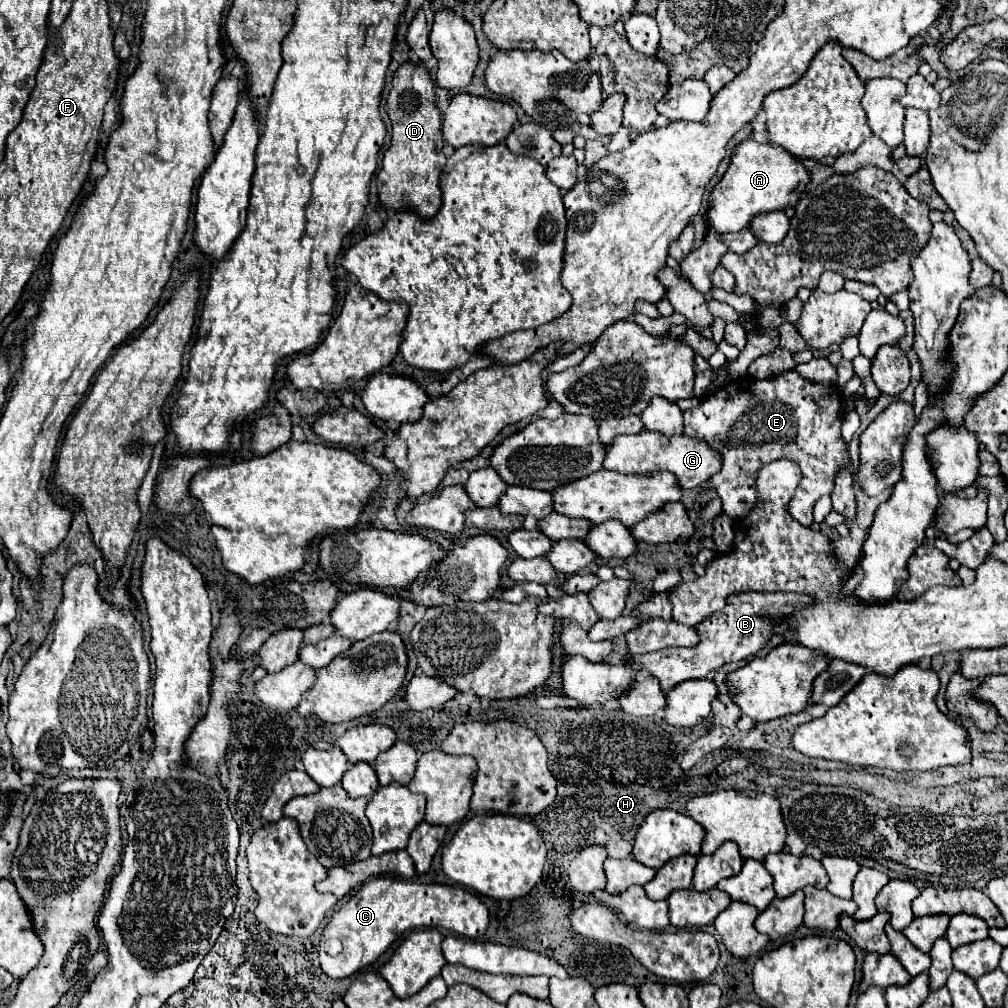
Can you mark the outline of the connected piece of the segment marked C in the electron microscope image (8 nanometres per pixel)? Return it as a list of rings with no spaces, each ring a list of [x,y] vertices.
[[[375,877],[367,881],[343,907],[339,907],[323,929],[319,943],[321,971],[331,979],[345,979],[375,963],[391,943],[405,931],[431,927],[477,939],[489,925],[487,907],[471,891],[459,885],[417,883],[395,877]]]

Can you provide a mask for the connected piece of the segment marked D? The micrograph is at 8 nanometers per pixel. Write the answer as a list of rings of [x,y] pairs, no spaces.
[[[403,63],[391,81],[387,97],[387,115],[391,121],[391,145],[383,155],[381,171],[377,173],[379,205],[383,209],[403,209],[403,193],[409,191],[409,209],[421,219],[431,219],[441,207],[439,175],[445,167],[441,153],[445,141],[441,133],[441,113],[435,107],[435,85],[429,71],[421,65]]]

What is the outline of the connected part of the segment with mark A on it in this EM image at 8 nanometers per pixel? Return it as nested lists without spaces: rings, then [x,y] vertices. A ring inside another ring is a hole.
[[[749,139],[735,147],[729,169],[709,197],[709,231],[715,231],[719,235],[739,231],[745,229],[759,213],[785,211],[787,207],[795,207],[809,181],[811,173],[805,169],[801,159],[785,153],[785,149],[781,149],[779,145],[757,143]]]

